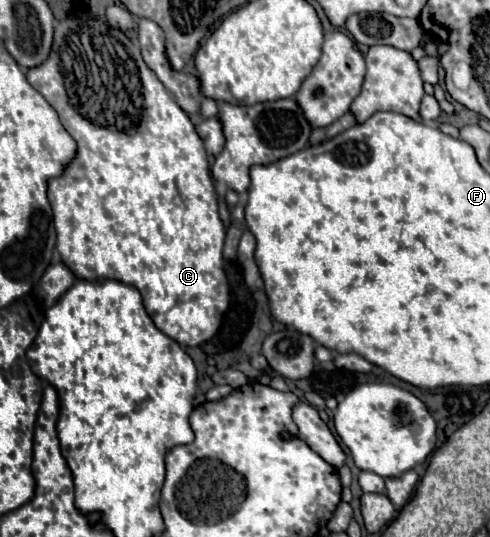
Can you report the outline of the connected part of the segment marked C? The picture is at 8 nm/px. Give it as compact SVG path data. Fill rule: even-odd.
M78 16L72 18L64 18L64 20L56 20L54 24L54 42L52 42L52 52L50 56L34 68L28 68L26 78L28 82L48 100L48 104L56 110L56 114L60 116L62 126L68 130L68 134L76 140L76 156L72 158L72 162L64 168L64 172L56 178L48 180L48 200L54 212L54 228L56 228L56 248L62 256L62 262L78 276L84 280L120 280L124 284L136 286L144 298L144 306L146 312L150 314L150 318L154 320L154 324L168 334L170 338L174 338L176 342L180 342L182 346L198 346L204 344L206 340L210 340L222 320L222 314L228 308L230 302L230 290L228 290L228 280L224 274L224 258L222 258L222 246L224 246L224 224L218 216L218 196L210 178L210 170L208 170L208 156L204 152L204 144L200 140L200 136L194 130L192 120L188 118L188 114L176 104L176 100L172 98L172 94L164 88L164 84L158 80L158 76L146 66L146 62L142 60L140 48L136 44L132 44L132 40L118 28L108 26L102 18L80 18L74 20Z

